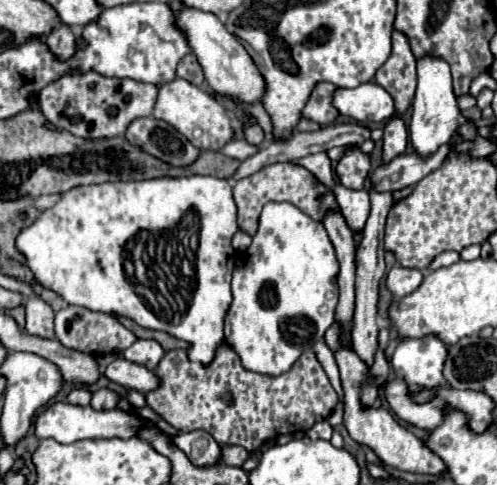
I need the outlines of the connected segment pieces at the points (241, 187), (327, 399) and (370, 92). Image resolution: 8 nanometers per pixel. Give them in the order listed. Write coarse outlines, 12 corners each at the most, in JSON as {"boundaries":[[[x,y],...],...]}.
{"boundaries":[[[291,162],[235,182],[239,228],[253,236],[267,202],[323,222],[331,188]],[[227,344],[207,368],[171,350],[145,394],[181,432],[247,452],[307,432],[339,402],[313,350],[245,370]],[[375,82],[339,88],[335,108],[357,122],[383,122],[395,112]]]}

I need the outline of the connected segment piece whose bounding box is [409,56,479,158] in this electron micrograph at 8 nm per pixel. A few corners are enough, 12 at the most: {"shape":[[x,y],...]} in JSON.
{"shape":[[417,60],[409,142],[427,158],[449,144],[457,108],[449,64]]}

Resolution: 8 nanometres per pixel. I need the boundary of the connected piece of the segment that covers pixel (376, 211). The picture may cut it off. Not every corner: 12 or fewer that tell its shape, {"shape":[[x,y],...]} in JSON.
{"shape":[[371,194],[357,246],[353,350],[373,366],[377,288],[385,276],[383,226],[391,194]]}

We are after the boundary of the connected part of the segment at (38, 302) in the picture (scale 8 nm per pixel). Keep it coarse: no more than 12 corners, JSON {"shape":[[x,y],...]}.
{"shape":[[37,294],[25,302],[29,334],[53,338],[51,306]]}

